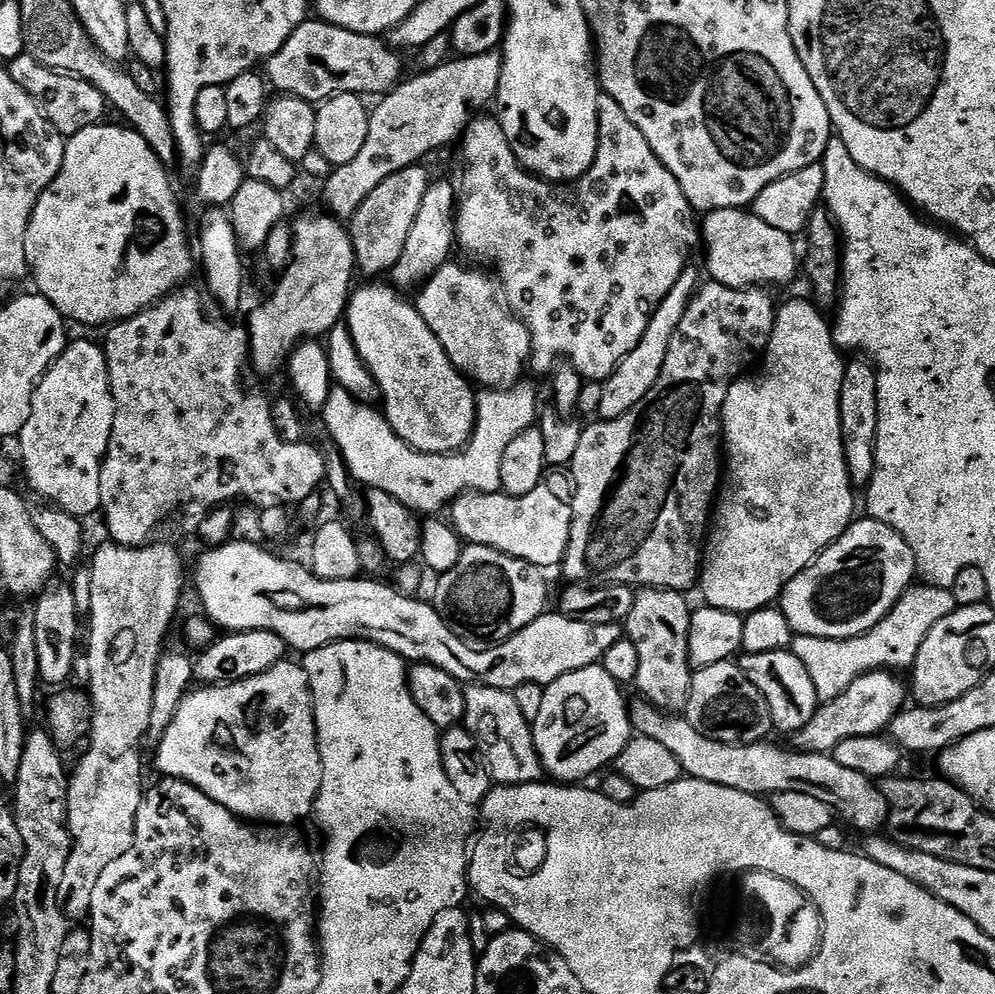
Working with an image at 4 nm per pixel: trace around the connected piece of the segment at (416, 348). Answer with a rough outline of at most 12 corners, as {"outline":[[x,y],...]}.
{"outline":[[387,283],[346,321],[385,419],[420,452],[461,451],[478,396]]}

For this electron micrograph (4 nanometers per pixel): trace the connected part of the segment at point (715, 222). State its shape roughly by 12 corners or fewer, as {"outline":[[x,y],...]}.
{"outline":[[743,208],[702,220],[708,272],[731,288],[788,284],[796,243]]}

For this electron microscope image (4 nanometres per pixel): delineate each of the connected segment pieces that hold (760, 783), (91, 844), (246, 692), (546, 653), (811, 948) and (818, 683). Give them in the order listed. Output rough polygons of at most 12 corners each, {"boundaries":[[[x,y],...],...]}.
{"boundaries":[[[643,698],[633,729],[685,777],[761,798],[810,794],[863,834],[888,823],[873,777],[830,754],[723,744]],[[139,751],[87,752],[68,781],[60,903],[87,917],[130,850],[146,791]],[[308,673],[189,691],[155,748],[245,822],[320,795]],[[248,540],[196,564],[203,615],[314,654],[369,640],[465,686],[547,686],[618,624],[545,614],[477,647],[427,599]],[[740,874],[768,911],[758,947],[809,970],[826,930],[811,893],[778,874]],[[908,587],[866,634],[796,636],[821,701],[877,670],[911,669],[958,606],[951,588]]]}

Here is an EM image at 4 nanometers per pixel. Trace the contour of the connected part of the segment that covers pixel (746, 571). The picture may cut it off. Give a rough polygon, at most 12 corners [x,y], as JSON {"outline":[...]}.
{"outline":[[811,299],[732,383],[698,592],[775,605],[857,515]]}

